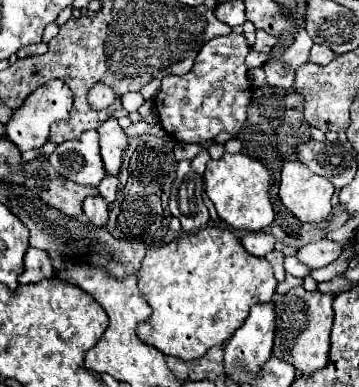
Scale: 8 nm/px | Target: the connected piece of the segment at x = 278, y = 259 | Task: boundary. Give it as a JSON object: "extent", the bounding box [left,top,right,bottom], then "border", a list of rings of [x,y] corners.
{"extent":[264,250,284,282],"border":[[[272,250],[272,252],[268,252],[268,256],[264,256],[264,258],[272,264],[276,280],[282,282],[282,280],[284,280],[284,254],[282,254],[280,250]]]}

